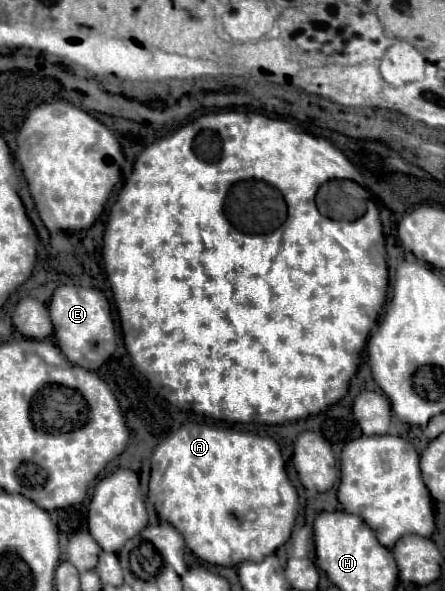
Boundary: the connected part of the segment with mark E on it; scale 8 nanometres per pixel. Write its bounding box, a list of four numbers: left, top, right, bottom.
[48,286,116,370]

